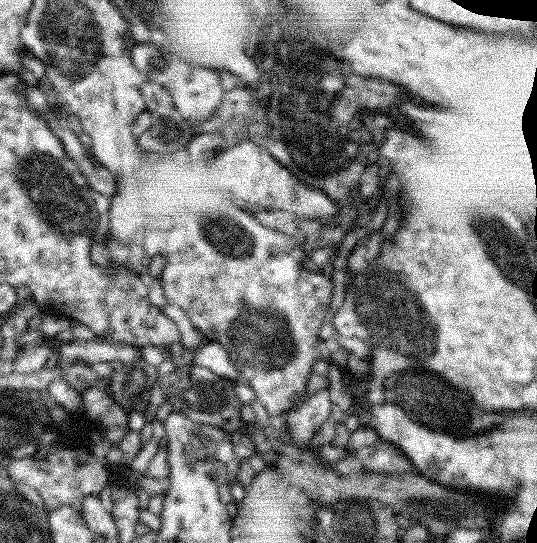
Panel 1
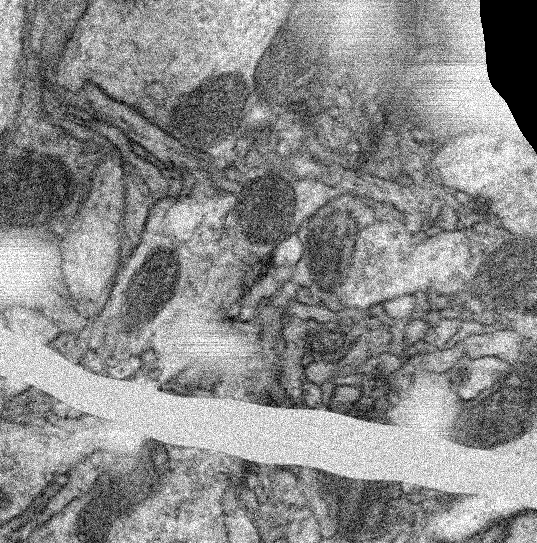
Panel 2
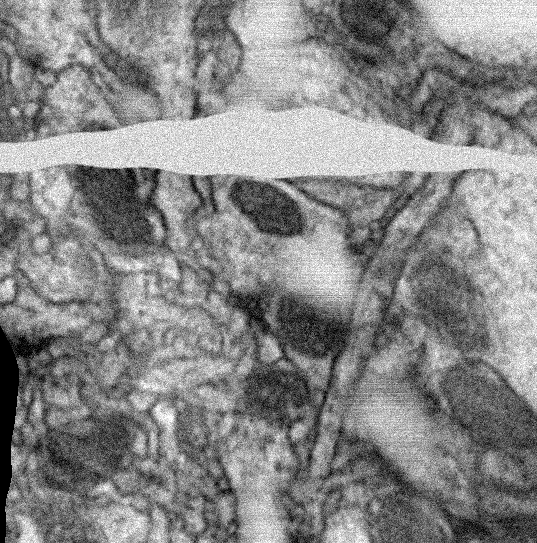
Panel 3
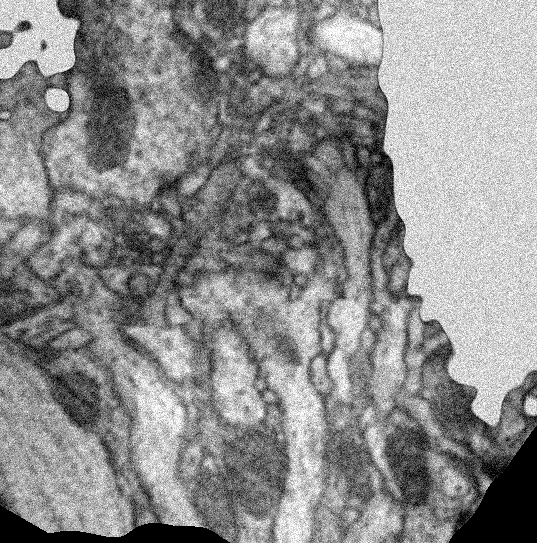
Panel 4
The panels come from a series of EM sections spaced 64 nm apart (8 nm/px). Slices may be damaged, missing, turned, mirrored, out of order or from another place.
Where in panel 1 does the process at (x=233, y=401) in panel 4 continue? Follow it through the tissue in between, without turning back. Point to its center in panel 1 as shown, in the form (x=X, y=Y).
(x=195, y=90)

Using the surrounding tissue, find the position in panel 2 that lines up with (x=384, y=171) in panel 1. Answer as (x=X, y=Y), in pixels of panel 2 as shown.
(x=73, y=118)

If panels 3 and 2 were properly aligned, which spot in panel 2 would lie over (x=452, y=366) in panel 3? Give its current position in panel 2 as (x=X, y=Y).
(x=264, y=99)

